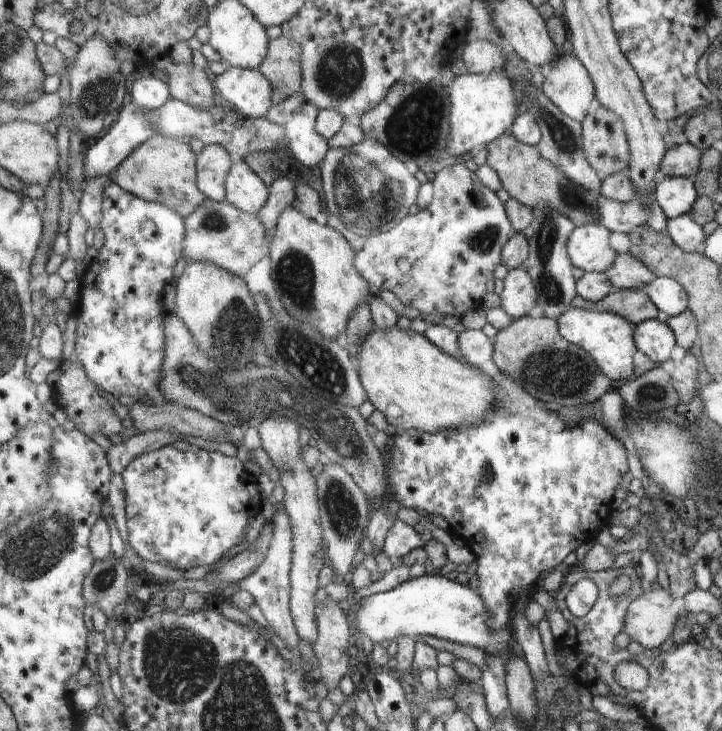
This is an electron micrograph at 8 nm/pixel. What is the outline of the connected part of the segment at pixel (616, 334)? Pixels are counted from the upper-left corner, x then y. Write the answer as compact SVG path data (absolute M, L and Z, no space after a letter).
M569 307L556 320L560 324L561 334L576 346L582 347L589 356L594 358L602 374L610 380L626 380L632 376L632 356L634 354L634 340L632 328L626 318L612 314L612 312L596 312L581 308Z

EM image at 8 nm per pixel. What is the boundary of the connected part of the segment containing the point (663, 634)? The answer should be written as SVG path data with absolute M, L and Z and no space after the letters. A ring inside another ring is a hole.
M652 589L648 592L642 591L642 594L630 602L628 616L623 631L630 636L634 642L638 642L644 648L660 648L672 634L676 618L670 614L670 594L666 589Z

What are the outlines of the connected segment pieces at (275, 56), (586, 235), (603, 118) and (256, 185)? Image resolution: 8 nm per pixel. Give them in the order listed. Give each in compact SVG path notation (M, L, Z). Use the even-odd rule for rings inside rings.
M281 35L269 40L266 60L258 68L273 87L274 105L301 92L304 71L301 68L301 46Z
M600 222L576 227L568 237L566 250L573 266L584 272L606 272L618 256L610 246L610 230Z
M594 103L581 124L582 148L588 164L598 172L599 178L603 179L620 170L627 170L630 166L629 139L626 138L626 130L618 114L614 114L610 108L606 110L602 104Z
M237 159L225 181L225 201L248 214L257 214L268 200L269 187L242 159Z

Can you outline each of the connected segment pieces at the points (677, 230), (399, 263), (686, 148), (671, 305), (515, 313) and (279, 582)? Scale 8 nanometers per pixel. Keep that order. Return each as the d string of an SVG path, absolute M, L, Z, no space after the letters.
M682 214L678 218L668 219L667 234L683 251L693 253L700 245L704 246L706 236L703 227L690 216Z
M459 163L454 166L444 167L442 170L436 174L433 181L433 198L430 205L426 209L420 209L417 214L406 215L394 228L387 230L383 233L372 233L368 236L362 236L361 234L356 234L349 229L341 221L341 219L330 215L328 217L328 225L332 226L334 230L340 232L340 234L345 235L349 240L350 246L353 247L354 254L356 254L356 268L358 274L362 278L366 279L366 282L370 282L372 289L375 289L377 293L381 290L390 290L404 306L410 306L410 308L415 308L420 312L421 317L430 316L430 314L436 314L436 316L452 316L452 318L461 318L462 314L466 314L468 310L474 310L480 304L482 296L486 294L486 282L488 278L492 278L492 270L500 264L500 250L502 246L508 244L510 237L514 234L514 228L510 226L509 218L506 218L506 212L504 212L504 206L502 202L498 200L498 196L494 194L493 190L490 190L481 179L478 178L476 172L470 171L466 165Z
M692 143L672 144L661 161L661 177L684 177L692 180L701 169L702 153Z
M656 275L643 291L660 312L670 317L678 316L689 309L689 295L681 283L673 278Z
M509 270L503 282L504 289L499 296L502 308L508 316L512 316L512 319L519 319L537 313L538 292L526 270Z
M284 507L276 510L271 522L274 532L272 532L272 540L270 540L266 558L264 558L262 566L256 572L239 581L240 592L248 592L254 597L256 604L258 604L264 618L266 618L266 622L268 622L268 626L278 634L278 638L284 642L286 648L294 650L294 648L297 648L300 638L289 611L292 524L290 524L290 518L288 518Z

